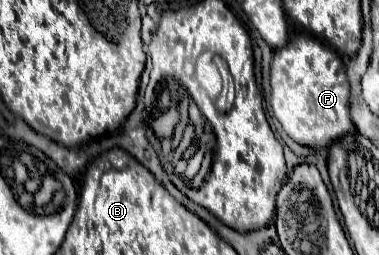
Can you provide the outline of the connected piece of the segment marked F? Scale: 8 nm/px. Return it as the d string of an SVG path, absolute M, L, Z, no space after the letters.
M299 37L279 49L271 61L271 109L283 131L299 145L325 149L347 135L353 129L349 115L349 83L345 79L345 69L337 53L313 37Z

